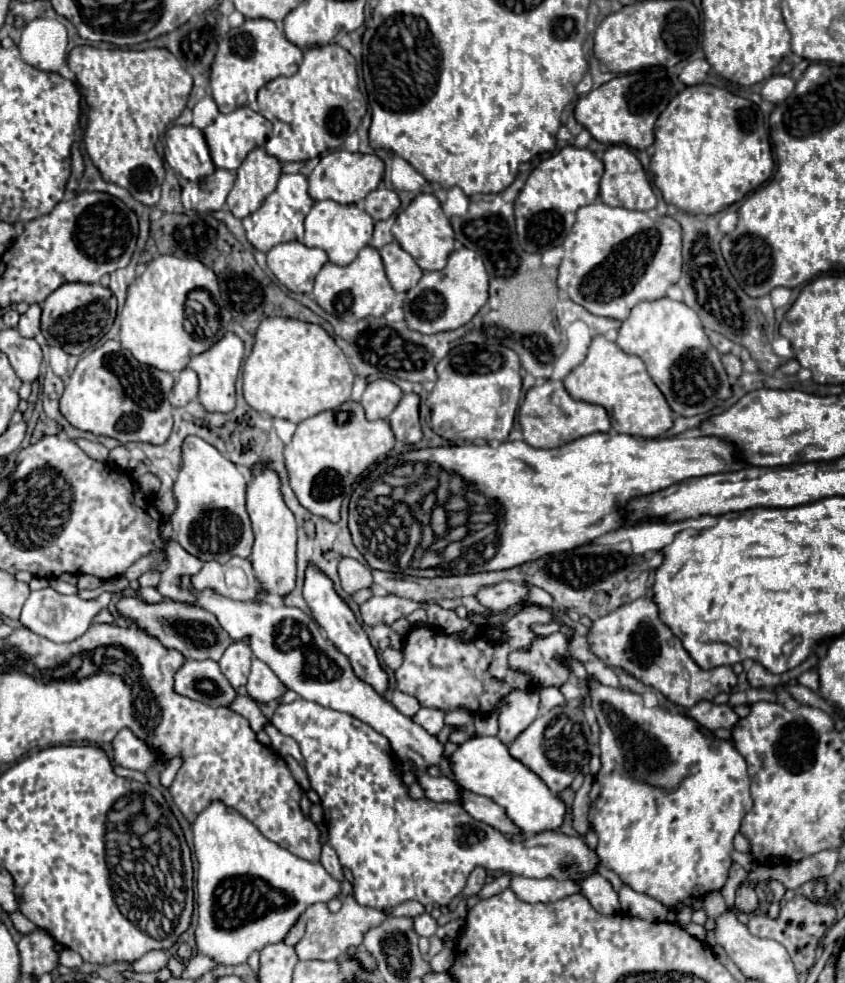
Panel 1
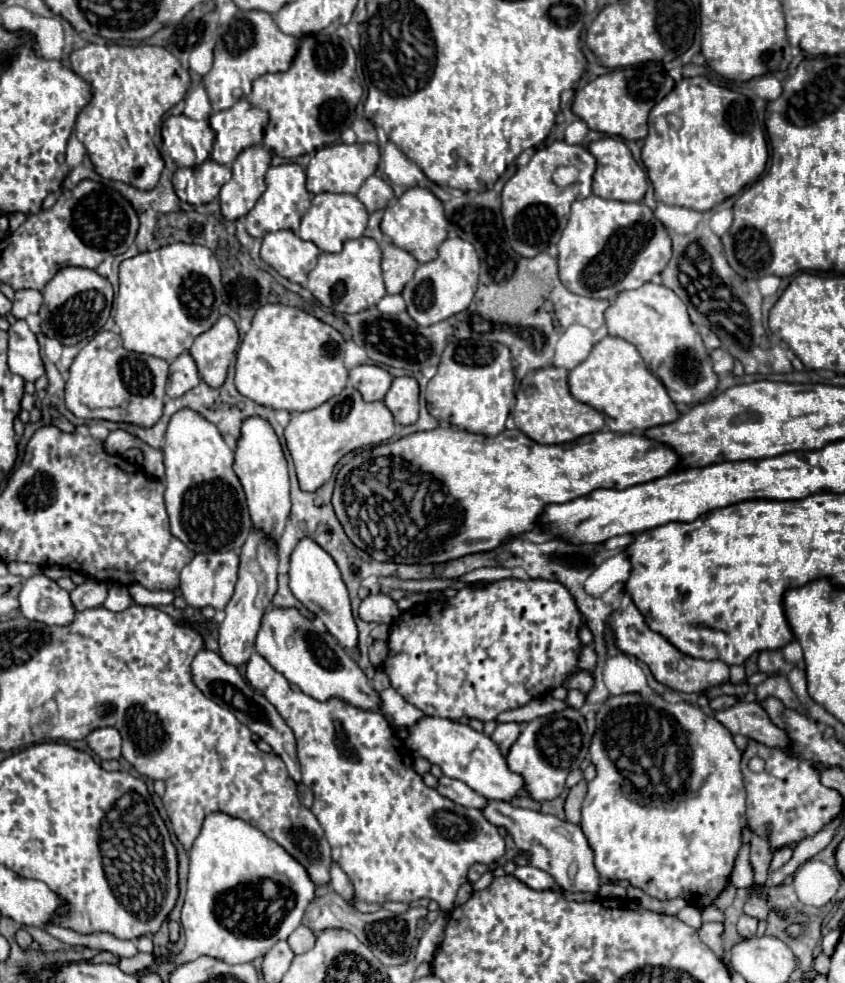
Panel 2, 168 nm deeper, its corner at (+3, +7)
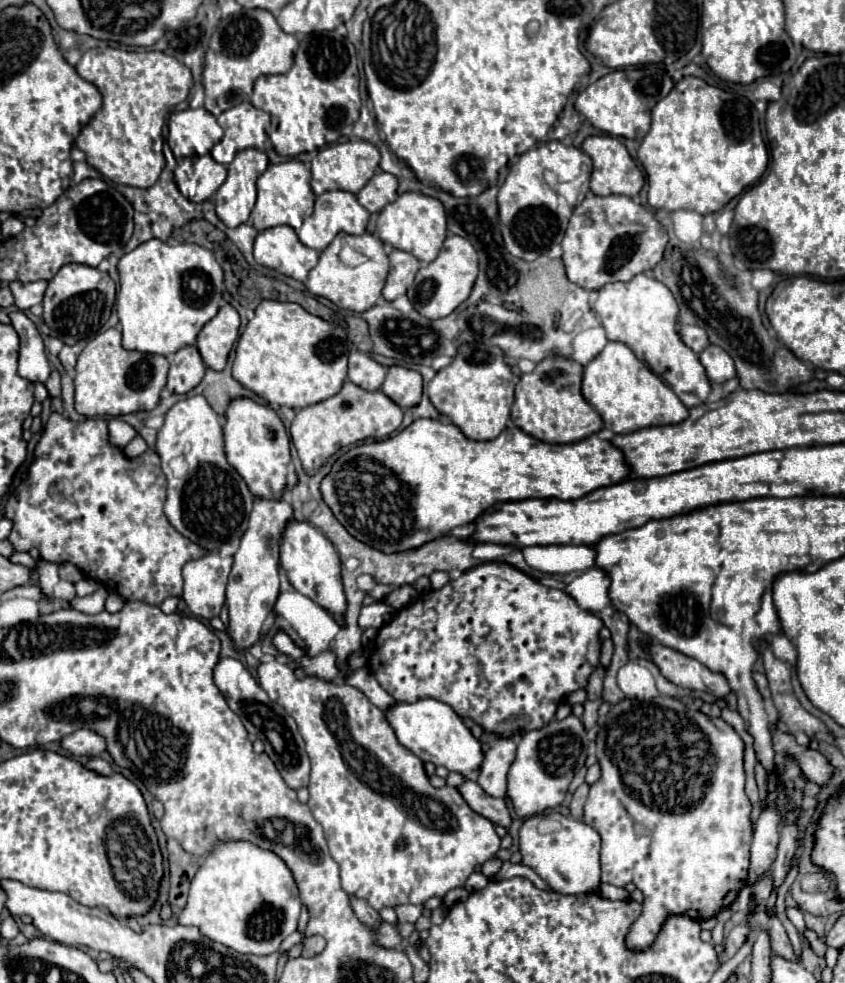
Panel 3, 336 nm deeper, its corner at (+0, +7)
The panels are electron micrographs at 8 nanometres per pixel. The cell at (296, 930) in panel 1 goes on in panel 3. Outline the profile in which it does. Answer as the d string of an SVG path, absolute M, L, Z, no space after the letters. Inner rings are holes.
M307 936L303 940L303 956L315 956L325 948L325 938L323 936Z

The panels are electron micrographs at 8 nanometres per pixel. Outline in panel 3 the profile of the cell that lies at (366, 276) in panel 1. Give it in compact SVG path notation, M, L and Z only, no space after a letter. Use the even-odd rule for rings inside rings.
M341 234L339 238L335 238L321 254L319 254L319 262L317 266L309 272L309 278L305 282L307 290L315 296L321 296L321 298L327 298L331 300L335 306L343 308L343 310L351 310L351 312L365 312L369 310L371 306L377 304L377 300L381 298L381 290L385 286L385 278L387 278L387 272L389 272L389 260L387 260L387 254L385 254L385 248L383 248L383 242L373 236L373 234L361 234L361 236L347 236L349 244L353 248L357 248L359 252L363 252L367 256L367 262L359 264L359 266L347 266L341 258L339 258L339 252L341 252L341 240L345 238L347 234Z

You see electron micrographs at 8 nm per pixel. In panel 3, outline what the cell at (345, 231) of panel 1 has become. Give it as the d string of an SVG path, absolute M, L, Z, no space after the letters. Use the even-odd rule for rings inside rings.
M331 190L331 192L323 192L321 196L317 196L315 210L309 218L303 220L303 226L299 228L297 236L305 246L321 252L341 232L345 232L345 234L363 234L365 228L367 228L367 220L369 220L369 212L357 202L355 194L343 192L343 190Z

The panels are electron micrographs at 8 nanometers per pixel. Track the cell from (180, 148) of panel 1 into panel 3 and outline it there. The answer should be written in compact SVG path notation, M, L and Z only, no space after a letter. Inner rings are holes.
M205 108L173 112L167 126L167 142L177 160L209 154L211 148L223 138L223 128Z

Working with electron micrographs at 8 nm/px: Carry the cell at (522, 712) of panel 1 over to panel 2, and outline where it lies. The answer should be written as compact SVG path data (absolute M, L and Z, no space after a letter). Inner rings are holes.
M498 724L494 734L492 734L492 742L500 748L500 752L506 756L510 746L516 742L516 738L520 736L520 724Z

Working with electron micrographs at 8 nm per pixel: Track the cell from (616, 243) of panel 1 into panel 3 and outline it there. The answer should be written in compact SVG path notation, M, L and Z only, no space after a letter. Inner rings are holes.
M589 194L575 206L561 242L567 278L583 290L601 290L605 284L629 282L633 276L653 270L665 254L669 236L653 212L629 196Z

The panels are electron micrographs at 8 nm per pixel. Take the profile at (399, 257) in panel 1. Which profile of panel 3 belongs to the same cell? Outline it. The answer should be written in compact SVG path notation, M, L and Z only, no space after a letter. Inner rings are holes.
M393 250L389 254L389 262L391 262L391 270L383 288L385 300L393 300L405 294L409 286L413 285L417 270L421 268L421 262L413 254L403 250Z

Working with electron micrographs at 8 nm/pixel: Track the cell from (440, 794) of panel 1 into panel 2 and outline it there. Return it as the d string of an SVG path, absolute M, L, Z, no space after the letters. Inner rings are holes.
M446 776L440 778L438 792L440 792L442 796L450 798L452 802L464 806L464 808L478 808L478 810L484 810L484 806L488 804L488 798L484 798L482 794L476 794L472 788L464 786L464 782L454 780L454 778L446 778Z

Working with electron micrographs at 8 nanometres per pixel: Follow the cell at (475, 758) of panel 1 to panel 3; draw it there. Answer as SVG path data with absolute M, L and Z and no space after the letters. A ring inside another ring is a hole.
M425 698L413 704L395 704L389 712L385 712L391 722L399 742L419 756L423 762L433 762L435 766L445 766L449 772L459 772L467 780L477 780L483 764L481 742L471 734L471 730L463 724L463 720L443 702Z

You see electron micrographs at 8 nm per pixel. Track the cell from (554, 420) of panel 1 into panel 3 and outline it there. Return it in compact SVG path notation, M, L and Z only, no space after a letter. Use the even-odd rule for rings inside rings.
M545 358L529 374L523 374L515 388L511 420L523 432L549 444L579 442L603 428L601 416L581 394L583 366L567 358Z

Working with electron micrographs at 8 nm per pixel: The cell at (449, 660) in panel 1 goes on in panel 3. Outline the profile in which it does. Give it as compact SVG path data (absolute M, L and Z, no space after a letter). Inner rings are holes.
M485 562L485 564L479 564L479 566L463 572L463 576L449 580L441 590L425 592L413 604L399 610L397 616L387 626L383 626L379 630L369 666L375 674L375 678L379 680L379 684L397 702L413 702L413 700L419 700L419 698L435 698L439 702L447 702L461 718L467 718L467 716L473 718L487 732L495 732L499 736L513 736L517 730L535 730L535 728L547 724L555 716L555 710L561 704L561 700L565 700L571 692L587 686L589 674L599 664L599 650L601 650L599 630L601 630L601 626L603 626L603 622L595 614L579 608L577 602L573 598L569 598L569 594L565 594L563 590L555 590L555 588L543 586L539 582L533 582L533 578L525 576L521 570L511 568L505 562Z

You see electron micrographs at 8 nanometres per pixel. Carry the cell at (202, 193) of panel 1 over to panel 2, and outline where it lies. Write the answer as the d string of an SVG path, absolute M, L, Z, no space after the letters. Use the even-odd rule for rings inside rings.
M208 158L208 162L202 162L200 166L188 168L188 172L182 172L182 176L174 174L174 190L176 194L184 194L184 202L190 202L194 206L212 202L220 188L232 178L232 172L228 166L218 164Z

